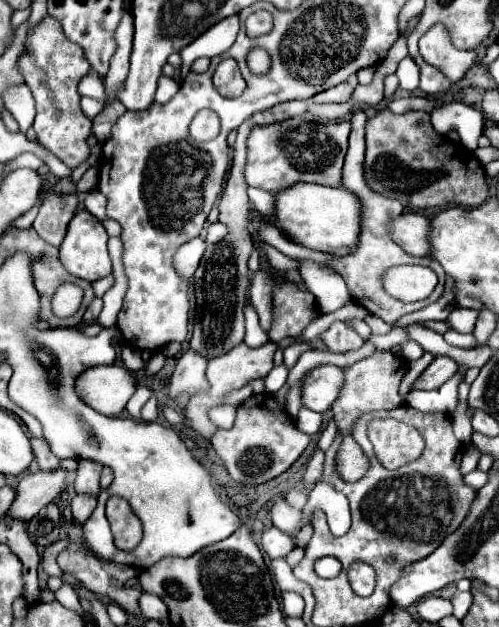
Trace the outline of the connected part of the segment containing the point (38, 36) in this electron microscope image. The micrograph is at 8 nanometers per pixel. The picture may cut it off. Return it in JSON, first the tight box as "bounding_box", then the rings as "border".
{"bounding_box":[19,16,91,168],"border":[[[49,16],[31,30],[25,46],[27,52],[19,60],[19,70],[37,102],[37,116],[33,124],[37,142],[49,148],[67,166],[77,168],[91,156],[91,148],[87,144],[87,138],[91,136],[91,120],[79,108],[77,94],[77,84],[91,70],[91,66],[87,64],[81,46],[69,42],[63,36],[61,24]]]}

